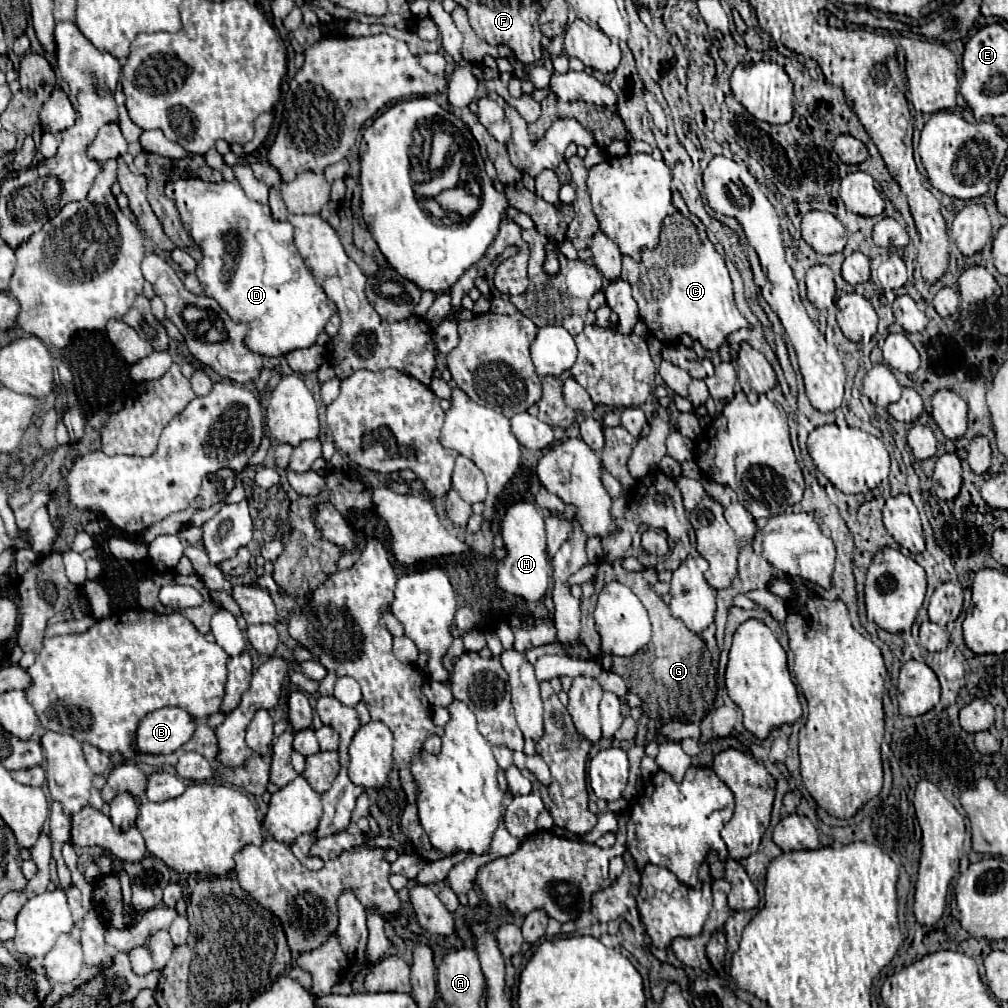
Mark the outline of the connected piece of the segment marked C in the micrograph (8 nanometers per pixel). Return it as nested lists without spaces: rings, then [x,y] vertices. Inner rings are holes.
[[[680,212],[664,218],[656,250],[644,254],[640,262],[630,256],[622,258],[622,278],[632,286],[640,318],[660,342],[672,342],[676,336],[688,334],[692,340],[700,340],[704,348],[718,350],[728,334],[748,324],[734,304],[732,280],[722,254],[718,254],[706,234],[700,236],[698,226]],[[666,274],[670,280],[668,294]]]

